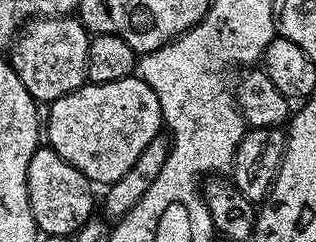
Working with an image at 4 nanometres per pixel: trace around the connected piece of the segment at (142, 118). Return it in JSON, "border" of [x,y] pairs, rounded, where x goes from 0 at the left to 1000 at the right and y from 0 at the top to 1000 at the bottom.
{"border":[[[437,318],[342,343],[272,339],[231,384],[168,413],[142,459],[146,587],[301,764],[383,748],[421,698],[459,599],[506,570],[516,521],[497,384]]]}

